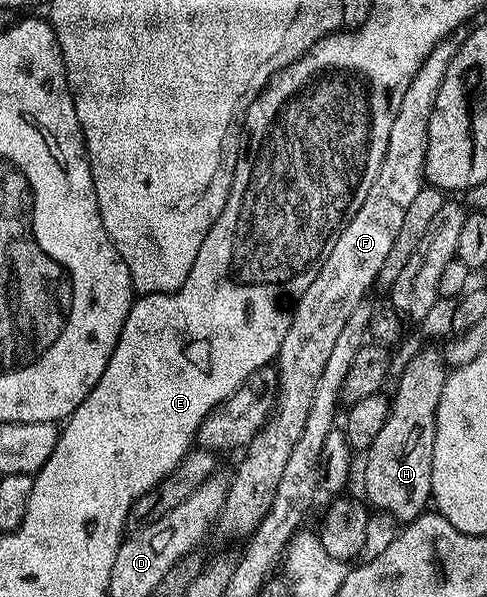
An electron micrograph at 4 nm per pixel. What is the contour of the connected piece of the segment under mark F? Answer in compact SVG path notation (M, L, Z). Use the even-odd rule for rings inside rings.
M454 39L440 42L432 51L432 55L424 59L412 83L408 83L408 91L404 91L404 100L400 102L400 111L396 111L396 119L392 119L392 135L388 135L388 147L380 163L380 171L376 171L376 180L372 182L364 203L360 203L360 211L356 211L348 227L340 231L340 239L336 239L336 247L332 247L332 255L328 255L324 267L320 267L308 291L304 291L304 295L298 298L293 306L288 335L284 335L284 343L280 343L280 351L276 358L278 396L274 398L274 412L241 454L242 462L239 463L234 478L232 476L229 478L226 502L216 522L217 528L219 530L222 528L230 537L249 538L254 528L264 519L264 515L268 515L268 507L272 507L272 499L276 495L276 483L280 483L280 475L284 475L284 466L288 464L288 454L292 451L292 443L296 443L296 439L300 439L304 431L304 422L308 420L308 407L312 407L312 395L316 395L316 382L320 380L320 374L324 371L328 354L332 352L332 346L335 345L344 323L348 323L348 315L352 315L352 311L356 311L356 307L363 304L365 297L362 296L365 295L366 288L377 282L380 271L384 267L384 259L388 259L388 251L392 251L392 243L396 243L396 235L400 235L404 215L408 212L416 191L422 189L426 172L428 123L432 115L432 107L440 83L444 83L444 75L458 47L459 42Z

